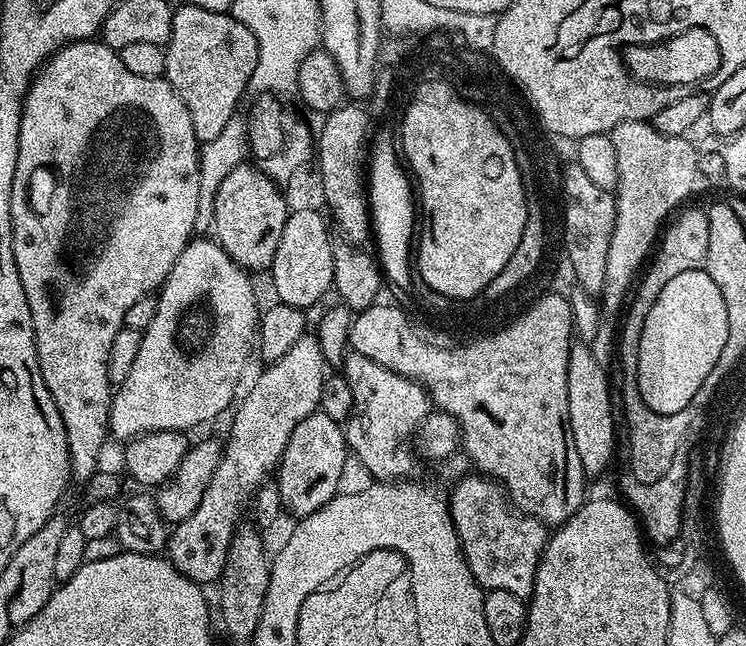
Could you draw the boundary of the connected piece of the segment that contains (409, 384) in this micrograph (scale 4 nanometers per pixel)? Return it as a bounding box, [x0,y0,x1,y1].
[342,355,430,482]

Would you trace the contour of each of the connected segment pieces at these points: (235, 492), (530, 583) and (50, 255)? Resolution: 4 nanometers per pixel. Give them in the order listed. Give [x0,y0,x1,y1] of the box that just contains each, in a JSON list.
[[164,335,326,586],[447,474,549,601],[12,38,200,486]]

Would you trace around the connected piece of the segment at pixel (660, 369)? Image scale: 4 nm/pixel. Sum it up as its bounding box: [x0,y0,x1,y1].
[638,269,726,412]

